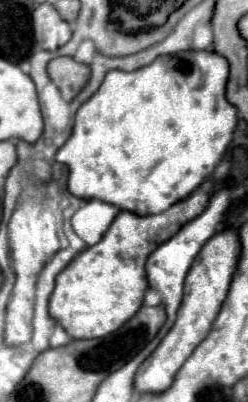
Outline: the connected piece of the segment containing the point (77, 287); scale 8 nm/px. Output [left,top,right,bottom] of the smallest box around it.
[49,180,213,340]

